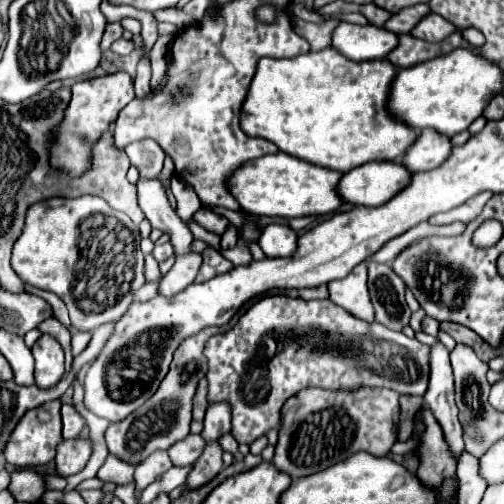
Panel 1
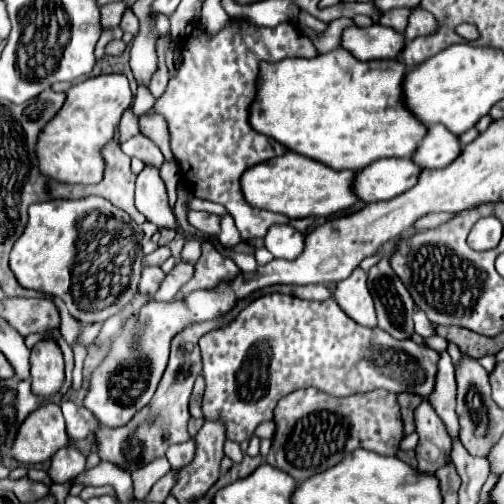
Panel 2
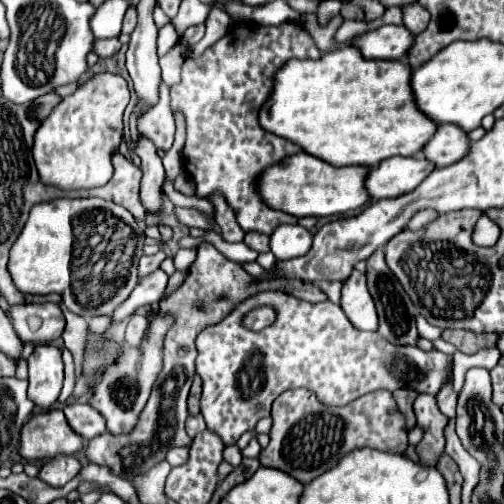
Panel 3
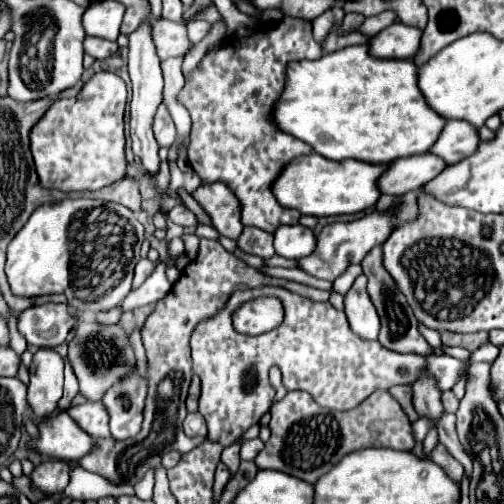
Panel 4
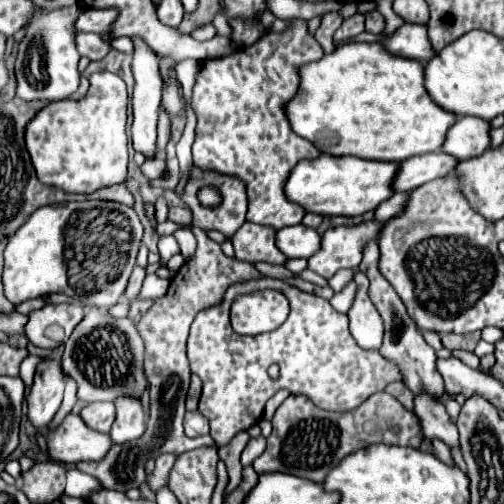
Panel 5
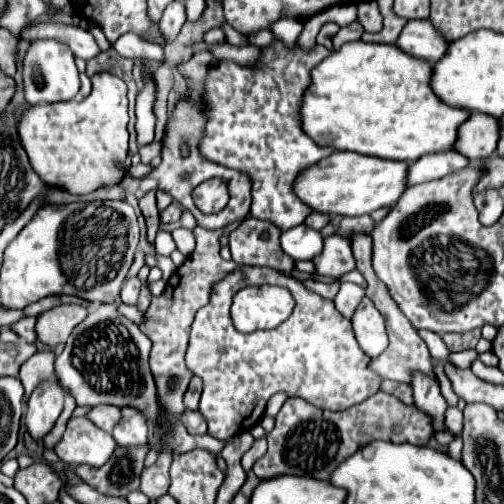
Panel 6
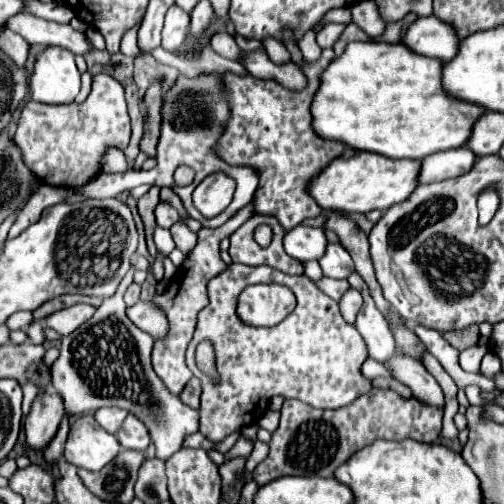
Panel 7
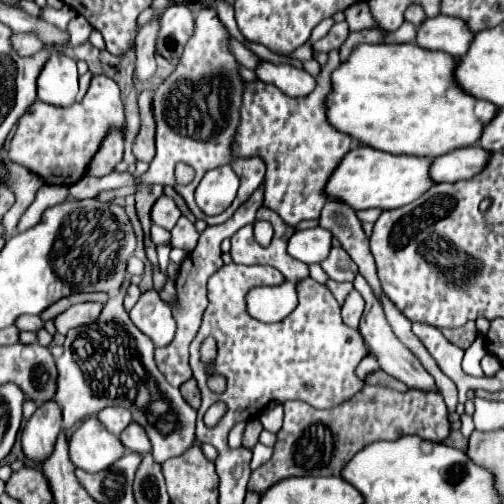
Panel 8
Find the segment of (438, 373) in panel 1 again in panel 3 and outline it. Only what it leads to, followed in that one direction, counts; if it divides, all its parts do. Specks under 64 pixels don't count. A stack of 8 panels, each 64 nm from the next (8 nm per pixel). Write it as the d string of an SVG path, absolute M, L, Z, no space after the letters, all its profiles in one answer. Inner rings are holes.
M452 374L448 376L448 384L444 384L444 388L440 388L440 392L436 394L436 402L440 412L446 418L454 418L456 416L456 392L452 388Z

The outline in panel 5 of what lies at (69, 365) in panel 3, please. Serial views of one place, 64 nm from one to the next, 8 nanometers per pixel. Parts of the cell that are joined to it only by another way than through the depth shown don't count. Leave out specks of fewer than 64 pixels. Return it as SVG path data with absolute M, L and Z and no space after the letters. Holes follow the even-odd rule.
M65 375L64 400L62 400L60 410L56 412L56 416L54 416L52 424L50 424L50 428L56 428L56 424L60 424L60 422L64 420L64 416L66 416L68 412L72 412L76 400L78 400L78 398L76 398L76 382L74 382L70 376Z

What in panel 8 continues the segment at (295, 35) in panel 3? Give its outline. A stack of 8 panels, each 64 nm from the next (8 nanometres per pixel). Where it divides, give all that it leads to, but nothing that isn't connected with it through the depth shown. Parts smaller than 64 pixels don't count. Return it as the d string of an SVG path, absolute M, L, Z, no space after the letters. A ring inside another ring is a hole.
M338 50L328 52L328 62L320 66L320 74L316 76L316 88L308 96L298 98L286 96L274 84L266 84L260 80L244 82L240 124L232 140L232 156L260 156L264 160L266 176L262 206L278 212L278 216L288 226L296 226L302 220L312 220L320 216L320 210L326 204L322 188L332 170L350 150L350 136L334 130L326 122L324 112L324 98L330 94L330 74L338 64Z

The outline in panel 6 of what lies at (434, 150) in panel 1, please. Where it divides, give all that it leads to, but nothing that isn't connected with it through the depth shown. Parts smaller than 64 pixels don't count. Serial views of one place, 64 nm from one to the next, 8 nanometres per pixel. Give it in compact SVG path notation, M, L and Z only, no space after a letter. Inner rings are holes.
M472 114L464 124L460 124L452 150L468 156L468 160L488 158L496 152L498 128L500 126L494 116Z

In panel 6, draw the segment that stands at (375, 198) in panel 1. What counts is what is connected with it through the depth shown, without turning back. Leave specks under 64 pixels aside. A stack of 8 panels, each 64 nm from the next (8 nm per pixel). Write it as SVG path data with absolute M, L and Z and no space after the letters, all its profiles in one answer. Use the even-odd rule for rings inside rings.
M454 150L420 156L416 162L408 164L408 186L444 178L452 172L458 172L464 166L468 166L468 158Z

